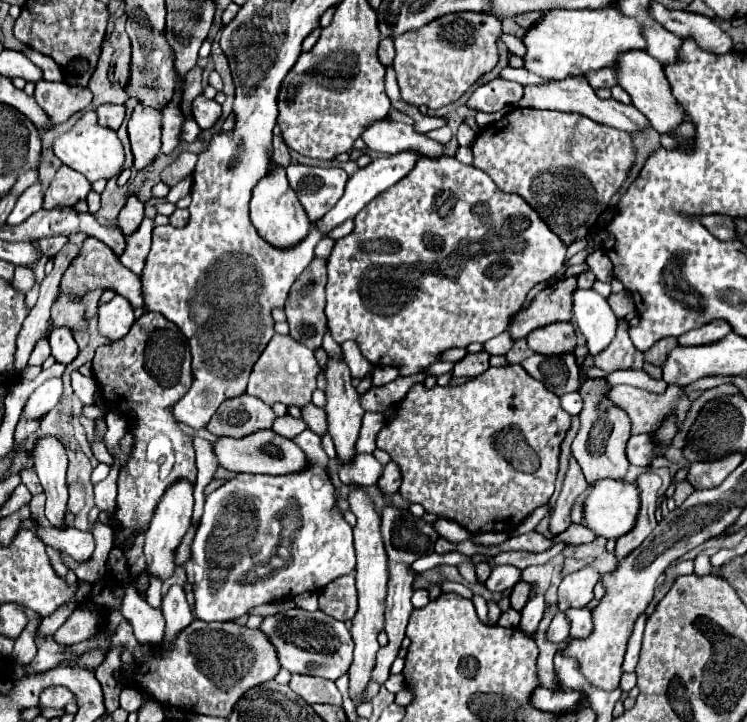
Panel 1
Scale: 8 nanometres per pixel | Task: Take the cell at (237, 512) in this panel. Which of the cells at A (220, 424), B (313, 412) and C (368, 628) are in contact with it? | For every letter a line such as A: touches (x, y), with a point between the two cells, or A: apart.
A: apart
B: touches (314, 432)
C: touches (354, 550)

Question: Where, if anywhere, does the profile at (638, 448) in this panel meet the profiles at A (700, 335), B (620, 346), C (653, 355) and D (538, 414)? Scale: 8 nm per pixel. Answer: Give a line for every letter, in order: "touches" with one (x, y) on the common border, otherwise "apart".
A: apart
B: apart
C: apart
D: apart

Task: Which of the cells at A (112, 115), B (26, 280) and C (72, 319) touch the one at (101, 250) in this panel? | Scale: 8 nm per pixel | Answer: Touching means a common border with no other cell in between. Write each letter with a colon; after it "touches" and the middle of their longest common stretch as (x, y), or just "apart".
A: apart
B: apart
C: touches (70, 298)

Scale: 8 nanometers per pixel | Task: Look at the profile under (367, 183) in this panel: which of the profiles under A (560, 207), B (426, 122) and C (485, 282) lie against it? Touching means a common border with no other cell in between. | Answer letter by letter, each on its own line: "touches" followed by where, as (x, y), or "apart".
A: apart
B: apart
C: touches (387, 189)

